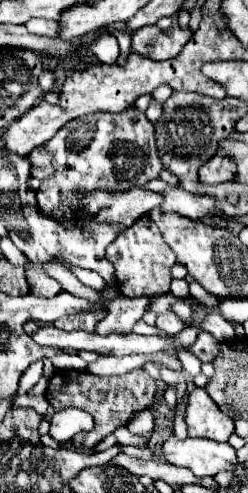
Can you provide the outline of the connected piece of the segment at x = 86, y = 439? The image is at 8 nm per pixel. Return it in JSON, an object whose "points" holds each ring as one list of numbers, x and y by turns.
{"points":[[133,369,131,373,125,373,121,377,97,377,91,375,89,371,57,371,49,381,47,401,57,411,67,407,79,407,93,415,95,427,87,433,77,433,73,437,73,445,77,449,93,449,103,437,125,426,135,413,149,409,153,405,155,391,157,391,155,379,149,377,143,369]]}

